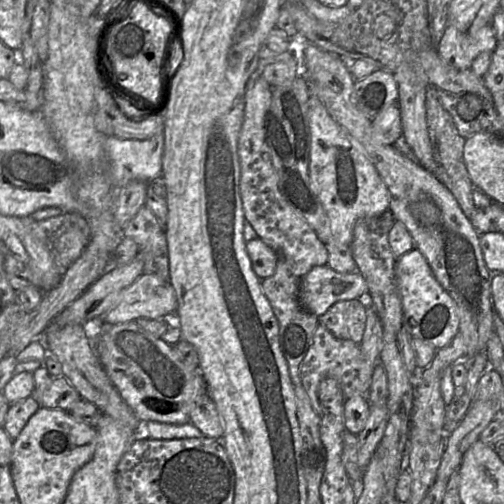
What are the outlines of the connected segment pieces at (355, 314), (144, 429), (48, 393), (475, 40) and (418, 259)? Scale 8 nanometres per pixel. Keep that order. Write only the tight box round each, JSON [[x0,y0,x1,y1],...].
[[317,299,366,343],[135,422,204,440],[31,377,84,409],[437,23,497,71],[395,247,459,349]]

